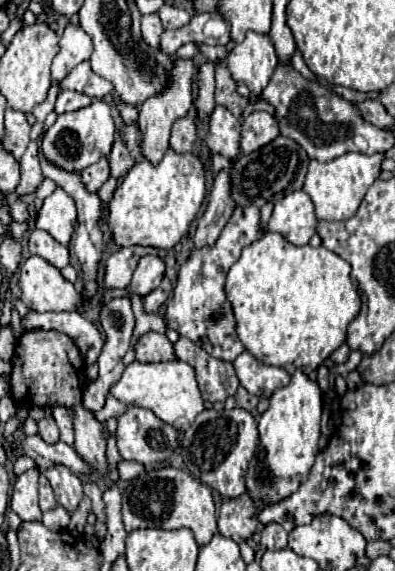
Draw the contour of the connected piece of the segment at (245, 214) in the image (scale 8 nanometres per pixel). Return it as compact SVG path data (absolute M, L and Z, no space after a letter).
M256 206L236 208L226 228L222 230L218 242L212 248L194 250L186 264L178 270L178 282L174 288L174 296L166 306L166 328L176 330L180 336L192 340L196 346L206 350L210 356L218 360L232 362L244 346L236 336L236 322L230 302L226 300L224 280L228 268L238 260L244 246L252 244L262 236L260 232L260 210Z

